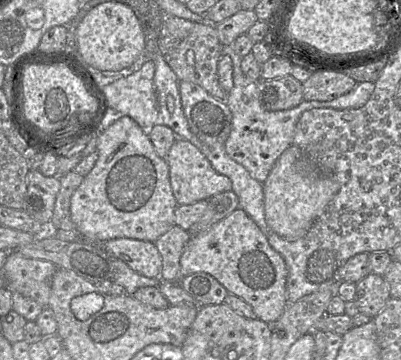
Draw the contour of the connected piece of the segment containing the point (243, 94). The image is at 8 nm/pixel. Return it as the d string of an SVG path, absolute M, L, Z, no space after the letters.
M232 45L223 46L222 55L228 55L232 60L234 82L232 90L227 94L226 104L231 111L232 120L231 130L224 147L226 153L262 185L279 156L293 144L296 124L303 112L314 108L360 108L366 104L375 88L373 82L360 82L348 93L330 101L303 100L291 109L269 111L260 101L259 83L245 76L241 68L242 57L235 52Z

